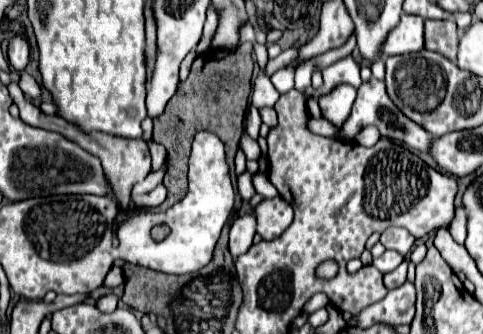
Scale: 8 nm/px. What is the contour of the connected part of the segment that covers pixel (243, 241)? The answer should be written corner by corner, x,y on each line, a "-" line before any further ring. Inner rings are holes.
253,214
239,216
229,230
229,250
233,258
249,250
249,246
253,244
253,236
255,236
255,216

